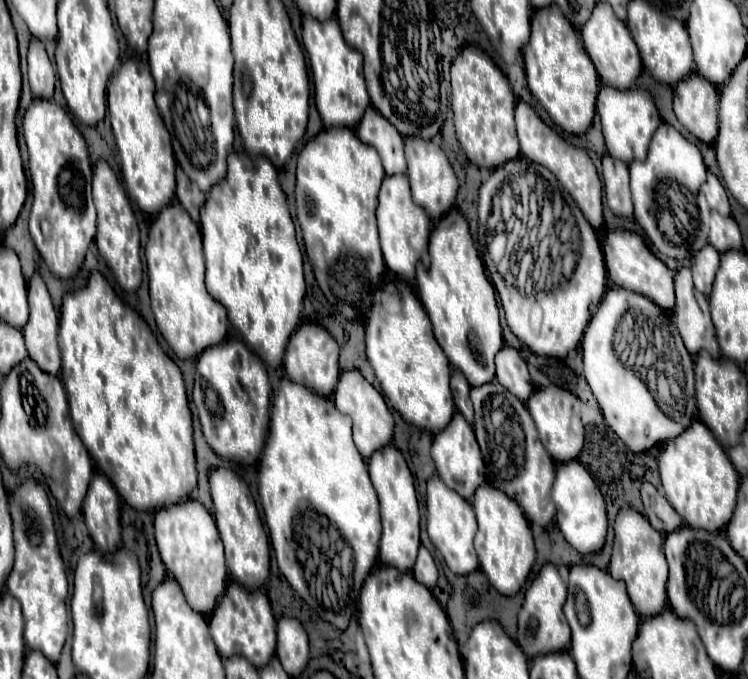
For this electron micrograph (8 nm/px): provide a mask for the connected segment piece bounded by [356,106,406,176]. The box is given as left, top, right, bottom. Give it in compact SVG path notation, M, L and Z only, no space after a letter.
M372 106L366 110L356 132L364 144L370 144L378 150L384 172L388 176L406 174L404 140L398 134L398 130L386 118L382 118Z

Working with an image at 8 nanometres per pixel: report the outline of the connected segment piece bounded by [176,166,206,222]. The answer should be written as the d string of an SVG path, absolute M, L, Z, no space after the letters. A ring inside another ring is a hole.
M180 166L176 168L176 198L188 210L190 218L194 222L200 222L200 208L204 206L206 196L200 192L196 184L190 182L190 178L184 174Z

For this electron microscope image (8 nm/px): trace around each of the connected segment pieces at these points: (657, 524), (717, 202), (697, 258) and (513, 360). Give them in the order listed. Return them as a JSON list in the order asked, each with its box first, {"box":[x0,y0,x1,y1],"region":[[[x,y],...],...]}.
[{"box":[640,482,682,534],"region":[[[646,482],[642,484],[640,492],[642,492],[644,514],[658,532],[670,534],[672,530],[678,530],[682,526],[682,518],[676,514],[676,510],[668,504],[666,496],[658,488]]]},{"box":[702,172,730,216],"region":[[[708,172],[708,180],[702,186],[702,192],[704,192],[704,196],[706,196],[706,200],[708,200],[708,204],[710,204],[712,210],[716,210],[716,212],[720,212],[724,216],[730,216],[728,194],[726,194],[724,186],[720,184],[720,180],[712,172]]]},{"box":[692,244,720,298],"region":[[[710,244],[706,248],[702,248],[698,254],[694,254],[694,260],[692,260],[694,288],[698,292],[702,292],[706,298],[710,296],[712,282],[714,282],[716,270],[718,270],[718,262],[720,262],[720,254]]]},{"box":[496,346,534,402],"region":[[[504,346],[500,350],[500,354],[496,356],[496,380],[510,394],[516,394],[516,398],[520,398],[522,402],[526,402],[530,398],[530,394],[534,392],[526,362],[510,346]]]}]

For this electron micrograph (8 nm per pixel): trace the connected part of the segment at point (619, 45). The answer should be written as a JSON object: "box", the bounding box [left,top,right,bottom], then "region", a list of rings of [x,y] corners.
{"box":[582,2,642,90],"region":[[[598,2],[592,16],[588,18],[588,22],[582,26],[582,42],[584,42],[584,48],[592,60],[592,64],[596,66],[596,72],[600,76],[600,82],[602,84],[608,84],[616,90],[630,90],[636,82],[636,78],[640,76],[642,72],[642,62],[640,62],[640,56],[638,56],[638,50],[636,50],[636,44],[626,28],[624,22],[620,22],[612,8],[606,4],[606,2]]]}

